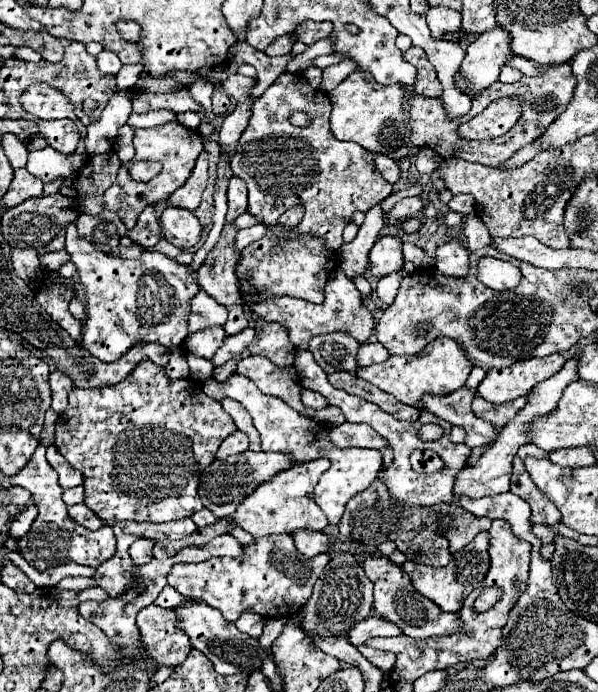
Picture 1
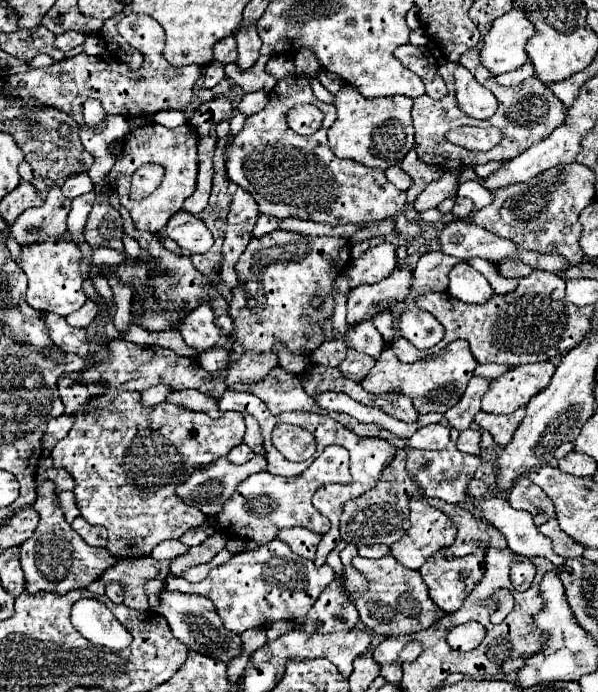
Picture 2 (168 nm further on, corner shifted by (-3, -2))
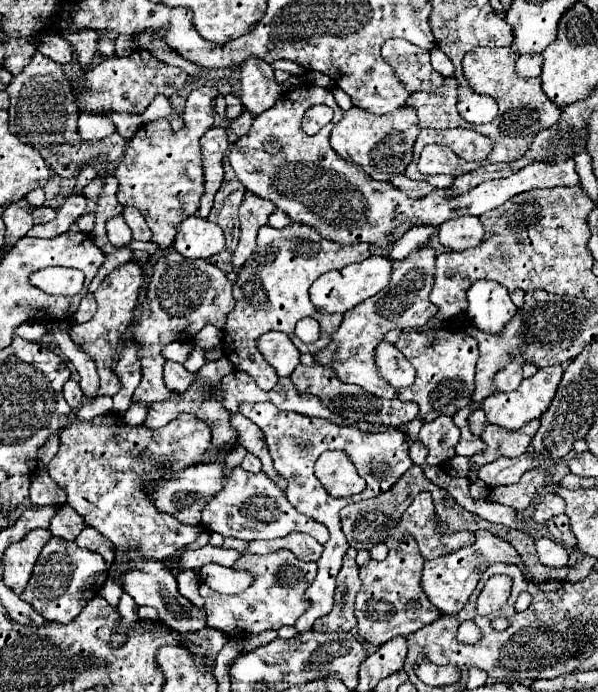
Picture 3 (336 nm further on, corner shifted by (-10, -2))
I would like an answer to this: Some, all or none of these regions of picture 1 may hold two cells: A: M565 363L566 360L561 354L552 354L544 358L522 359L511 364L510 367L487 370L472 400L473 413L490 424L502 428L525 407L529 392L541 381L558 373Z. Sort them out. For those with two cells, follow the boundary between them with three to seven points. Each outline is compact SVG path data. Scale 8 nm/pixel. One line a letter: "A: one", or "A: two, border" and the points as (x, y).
A: two, border (476, 394), (480, 394), (486, 400), (495, 404), (503, 403), (519, 395), (527, 396)

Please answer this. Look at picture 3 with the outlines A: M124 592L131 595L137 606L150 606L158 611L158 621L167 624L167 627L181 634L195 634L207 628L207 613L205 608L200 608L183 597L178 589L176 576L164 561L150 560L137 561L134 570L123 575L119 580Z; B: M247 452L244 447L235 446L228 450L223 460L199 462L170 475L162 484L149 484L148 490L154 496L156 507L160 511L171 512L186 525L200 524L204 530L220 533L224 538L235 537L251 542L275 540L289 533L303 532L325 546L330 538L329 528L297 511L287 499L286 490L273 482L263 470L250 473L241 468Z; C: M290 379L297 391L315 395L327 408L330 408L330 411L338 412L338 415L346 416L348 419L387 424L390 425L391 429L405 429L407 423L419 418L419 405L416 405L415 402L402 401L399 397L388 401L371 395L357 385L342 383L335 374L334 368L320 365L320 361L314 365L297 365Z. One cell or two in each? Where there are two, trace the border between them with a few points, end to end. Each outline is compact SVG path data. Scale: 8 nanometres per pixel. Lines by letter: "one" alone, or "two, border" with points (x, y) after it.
A: one
B: two, border (240, 466), (225, 472), (224, 484), (202, 509), (200, 523)
C: one

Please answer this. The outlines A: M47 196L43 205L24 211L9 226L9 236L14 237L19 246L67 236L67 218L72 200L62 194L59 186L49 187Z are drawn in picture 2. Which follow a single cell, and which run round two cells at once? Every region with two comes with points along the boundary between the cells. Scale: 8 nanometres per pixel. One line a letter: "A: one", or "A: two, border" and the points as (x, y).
A: one

